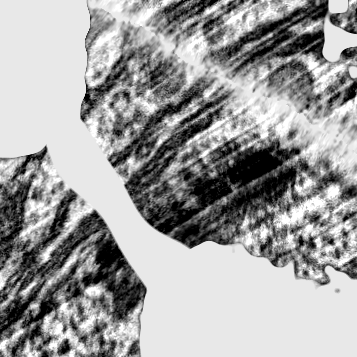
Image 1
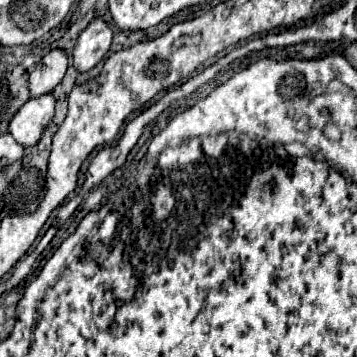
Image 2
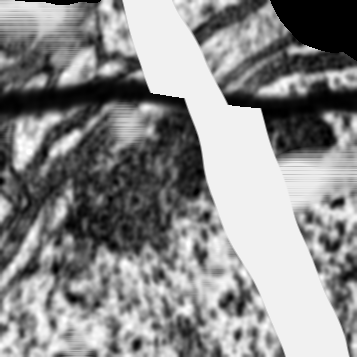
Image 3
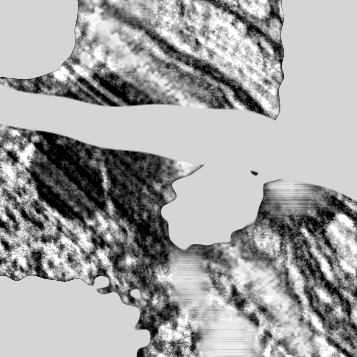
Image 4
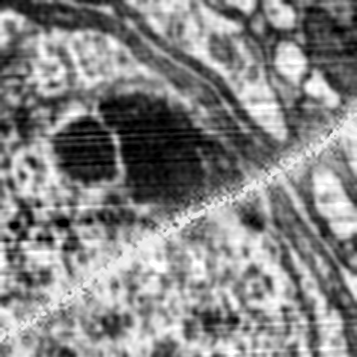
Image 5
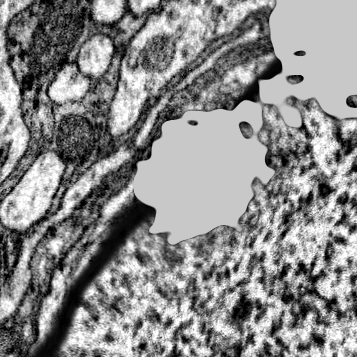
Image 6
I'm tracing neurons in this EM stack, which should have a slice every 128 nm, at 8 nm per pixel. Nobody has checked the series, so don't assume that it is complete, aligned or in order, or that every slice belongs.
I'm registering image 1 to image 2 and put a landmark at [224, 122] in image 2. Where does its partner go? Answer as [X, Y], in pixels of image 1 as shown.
[253, 111]

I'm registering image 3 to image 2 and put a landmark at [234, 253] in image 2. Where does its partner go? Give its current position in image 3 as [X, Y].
[200, 245]

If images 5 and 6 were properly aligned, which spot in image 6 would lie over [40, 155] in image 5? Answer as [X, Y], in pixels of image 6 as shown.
[318, 154]

